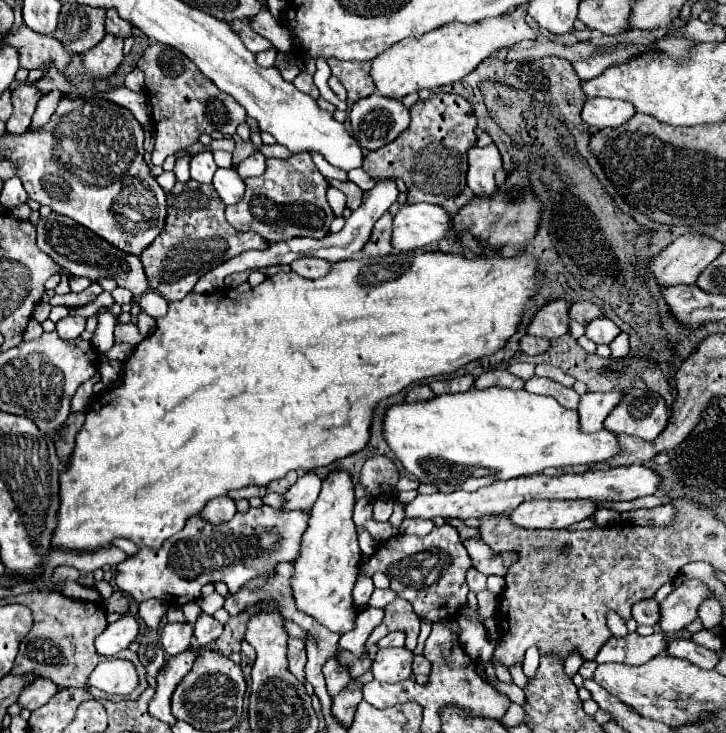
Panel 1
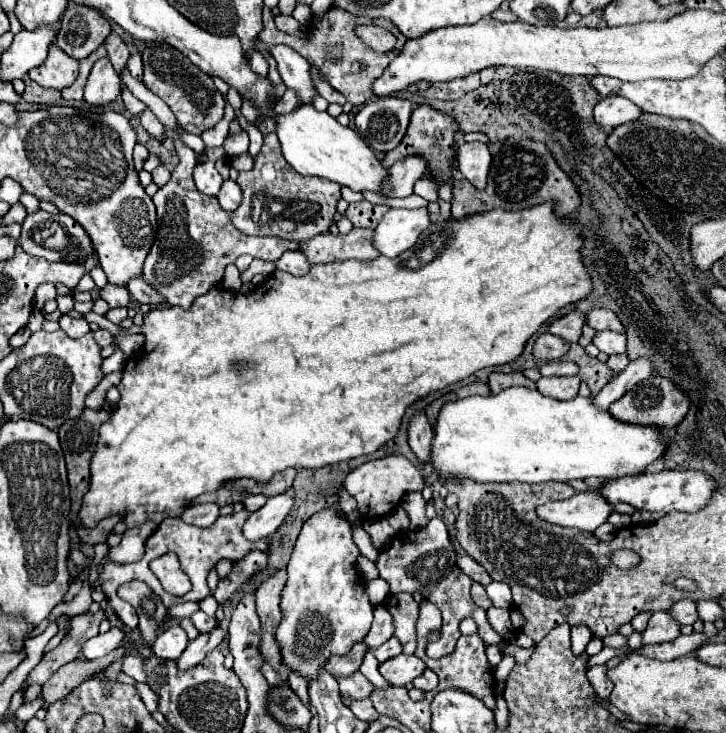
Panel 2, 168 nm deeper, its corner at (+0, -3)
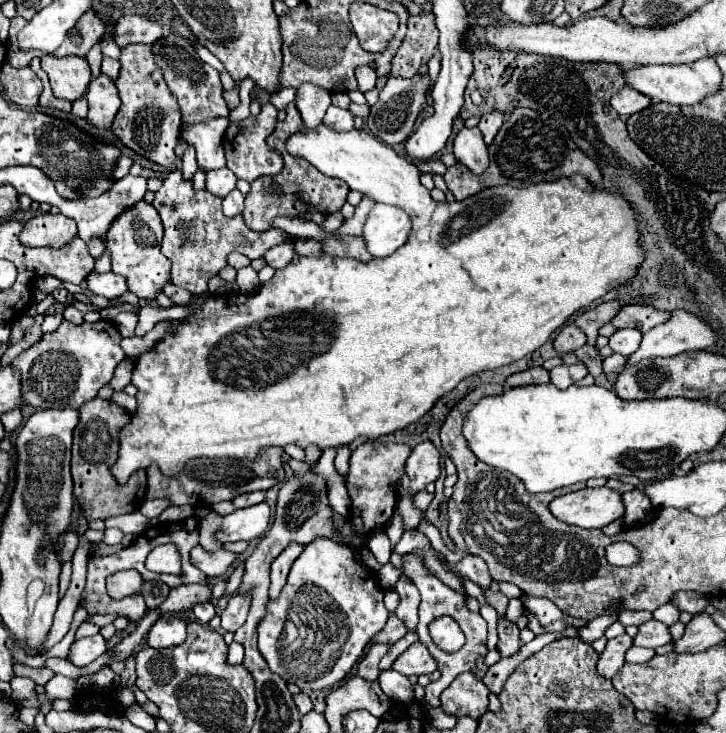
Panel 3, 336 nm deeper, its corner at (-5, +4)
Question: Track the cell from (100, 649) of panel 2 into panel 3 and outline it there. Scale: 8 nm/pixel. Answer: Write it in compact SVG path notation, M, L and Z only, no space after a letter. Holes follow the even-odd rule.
M102 635L82 637L72 643L70 653L68 653L68 661L76 667L86 667L94 659L98 659L102 653L106 653L106 641Z

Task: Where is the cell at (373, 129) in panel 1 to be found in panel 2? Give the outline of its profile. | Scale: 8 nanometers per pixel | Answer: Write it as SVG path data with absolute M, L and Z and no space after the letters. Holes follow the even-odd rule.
M373 98L355 114L357 132L375 152L389 152L403 140L411 110L407 98Z

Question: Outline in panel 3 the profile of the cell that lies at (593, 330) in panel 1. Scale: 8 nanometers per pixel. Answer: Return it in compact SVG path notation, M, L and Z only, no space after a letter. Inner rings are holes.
M618 329L610 337L610 347L614 353L630 357L640 347L640 339L642 339L642 333L638 329Z

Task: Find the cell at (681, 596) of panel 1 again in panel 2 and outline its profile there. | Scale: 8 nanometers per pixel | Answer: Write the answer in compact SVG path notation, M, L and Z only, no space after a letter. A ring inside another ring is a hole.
M661 610L649 618L649 624L641 636L643 644L661 644L661 642L671 642L679 634L681 626L673 620L673 616L669 616L667 610Z

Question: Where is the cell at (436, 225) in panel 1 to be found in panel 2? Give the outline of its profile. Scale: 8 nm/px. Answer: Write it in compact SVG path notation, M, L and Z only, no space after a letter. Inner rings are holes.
M425 206L415 210L391 208L375 228L373 244L387 258L397 258L417 242L419 234L425 232L429 224L431 218Z

